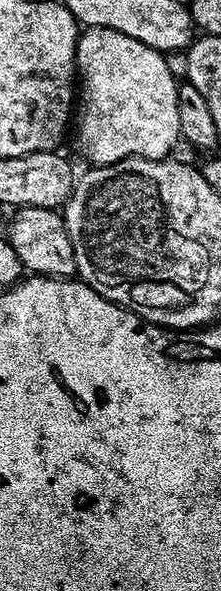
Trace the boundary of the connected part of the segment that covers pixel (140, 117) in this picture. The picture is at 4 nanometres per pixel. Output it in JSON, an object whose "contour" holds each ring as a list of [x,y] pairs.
{"contour":[[[86,28],[77,39],[77,77],[79,108],[75,113],[77,145],[90,166],[119,163],[128,157],[164,161],[182,140],[177,102],[178,78],[173,78],[164,56],[157,50],[110,29]]]}

